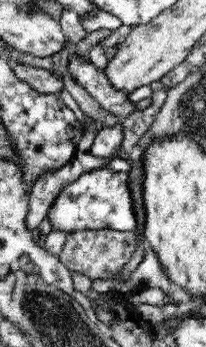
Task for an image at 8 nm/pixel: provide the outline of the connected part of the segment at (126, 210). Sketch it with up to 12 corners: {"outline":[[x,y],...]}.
{"outline":[[128,172],[79,175],[47,213],[52,229],[133,231]]}

